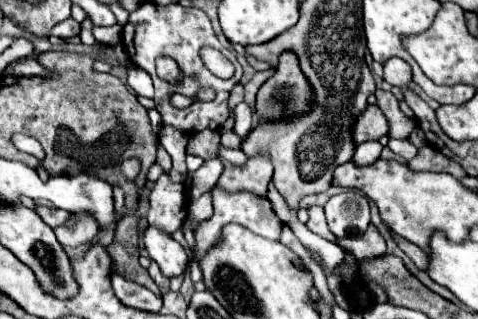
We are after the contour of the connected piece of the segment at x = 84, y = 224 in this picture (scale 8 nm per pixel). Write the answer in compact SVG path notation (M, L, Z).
M83 212L73 214L73 218L65 226L55 228L57 240L63 246L71 246L71 248L91 244L93 238L97 236L97 232L99 232L99 224L91 216L87 216Z

